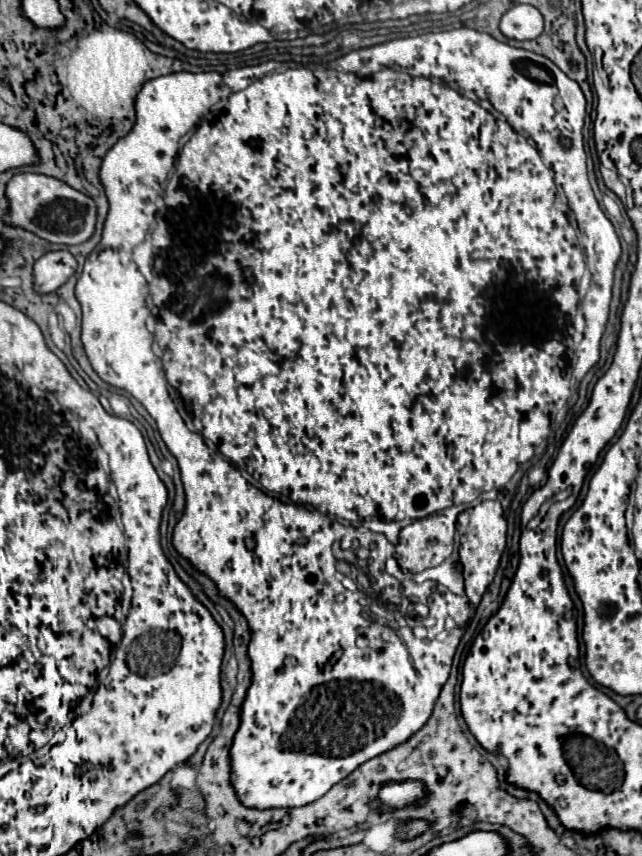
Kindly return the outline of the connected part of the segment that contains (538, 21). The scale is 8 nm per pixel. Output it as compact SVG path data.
M515 4L503 14L499 28L511 40L533 40L543 32L543 16L531 4Z

